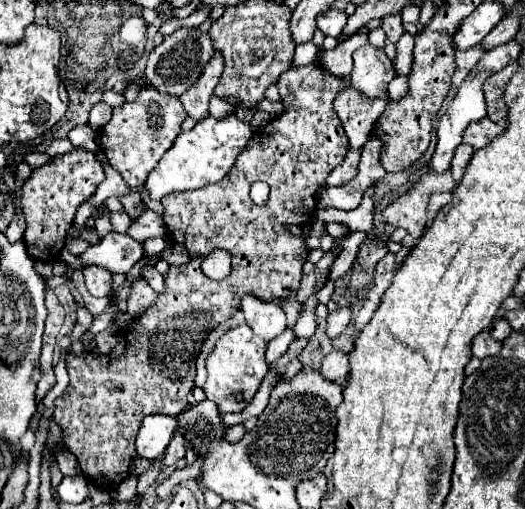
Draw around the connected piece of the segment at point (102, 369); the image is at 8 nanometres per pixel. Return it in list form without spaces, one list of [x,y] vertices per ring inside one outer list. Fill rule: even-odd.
[[[314,61],[302,67],[290,67],[280,75],[276,85],[284,105],[282,113],[276,115],[266,127],[254,131],[246,151],[238,155],[234,167],[230,169],[230,175],[226,175],[222,183],[202,187],[202,191],[184,191],[182,195],[170,195],[170,199],[162,199],[168,235],[190,251],[192,261],[182,267],[170,267],[168,275],[164,277],[166,291],[158,295],[156,305],[146,309],[132,325],[118,331],[118,345],[106,357],[92,357],[86,353],[66,355],[70,383],[64,395],[56,399],[54,421],[62,427],[64,445],[78,457],[82,473],[86,473],[86,477],[94,479],[94,483],[106,491],[116,489],[130,475],[130,465],[136,455],[134,439],[142,419],[150,413],[178,415],[182,407],[188,407],[186,395],[194,387],[196,357],[202,341],[214,327],[220,325],[220,321],[230,319],[230,315],[238,311],[240,297],[244,293],[252,293],[262,301],[286,299],[300,285],[302,263],[306,261],[308,249],[302,237],[296,237],[284,225],[304,225],[312,219],[316,209],[316,193],[324,187],[328,173],[342,163],[348,151],[348,137],[340,117],[334,111],[334,99],[348,87],[348,81],[344,77],[330,75],[330,71]],[[254,181],[264,181],[270,187],[268,203],[262,207],[254,205],[248,195]],[[218,247],[230,251],[232,271],[226,279],[212,281],[202,273],[200,263]]]

